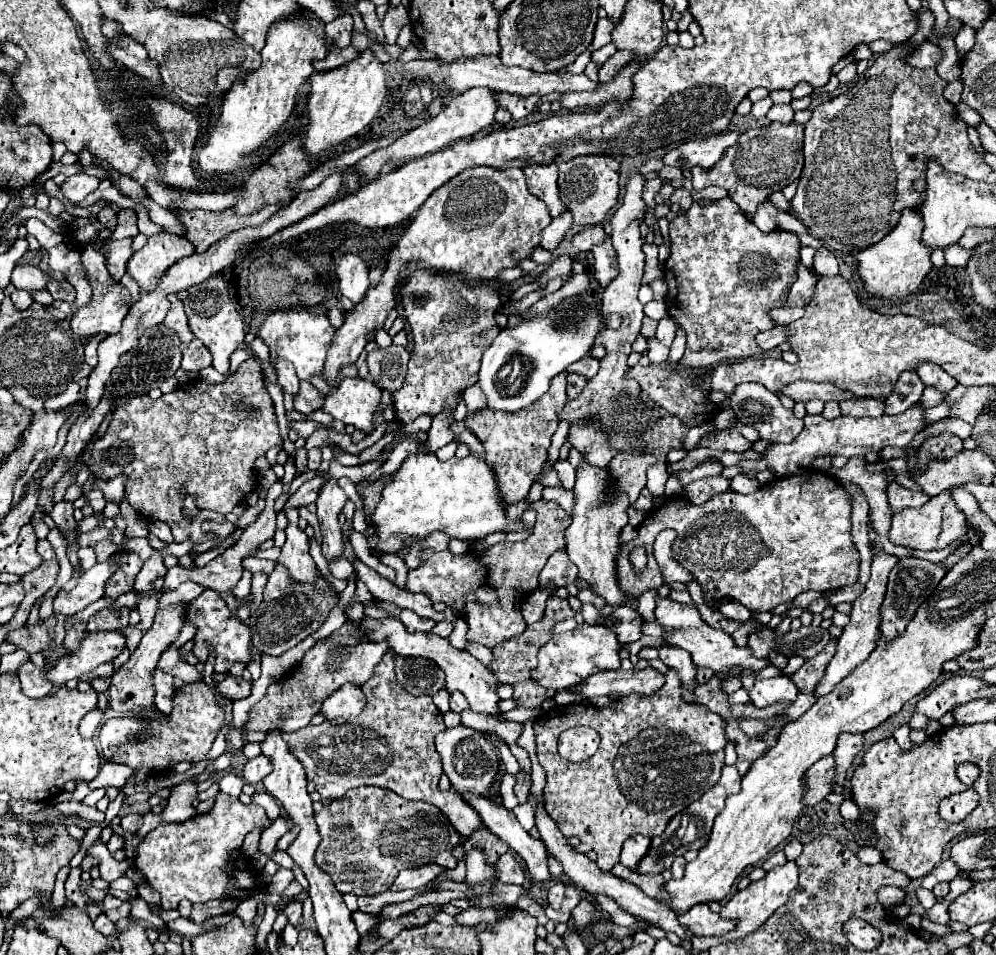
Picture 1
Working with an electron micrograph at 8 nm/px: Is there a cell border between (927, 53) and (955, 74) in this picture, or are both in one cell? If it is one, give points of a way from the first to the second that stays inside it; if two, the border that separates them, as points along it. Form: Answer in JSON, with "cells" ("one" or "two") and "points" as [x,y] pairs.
{"cells":"two","points":[[936,68],[937,65],[939,65],[939,63],[941,63],[941,61],[943,60],[943,50],[941,49],[941,47],[938,46],[937,41]]}

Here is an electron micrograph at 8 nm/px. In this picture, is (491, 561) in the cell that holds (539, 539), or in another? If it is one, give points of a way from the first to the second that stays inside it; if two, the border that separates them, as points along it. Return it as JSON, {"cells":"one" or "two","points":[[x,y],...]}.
{"cells":"one","points":[[522,557]]}

